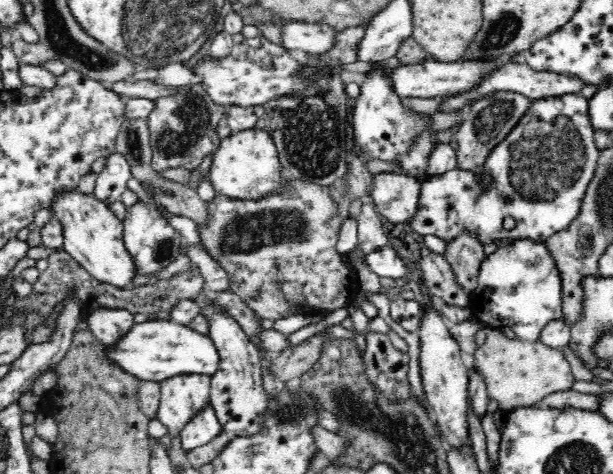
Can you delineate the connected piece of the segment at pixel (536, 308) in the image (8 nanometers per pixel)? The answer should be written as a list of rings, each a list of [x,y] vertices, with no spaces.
[[[514,240],[499,244],[498,249],[491,253],[481,265],[477,285],[471,291],[469,311],[478,322],[487,329],[499,330],[509,327],[516,338],[528,342],[539,341],[544,326],[550,321],[563,317],[562,284],[554,260],[550,259],[545,244],[530,240]]]

